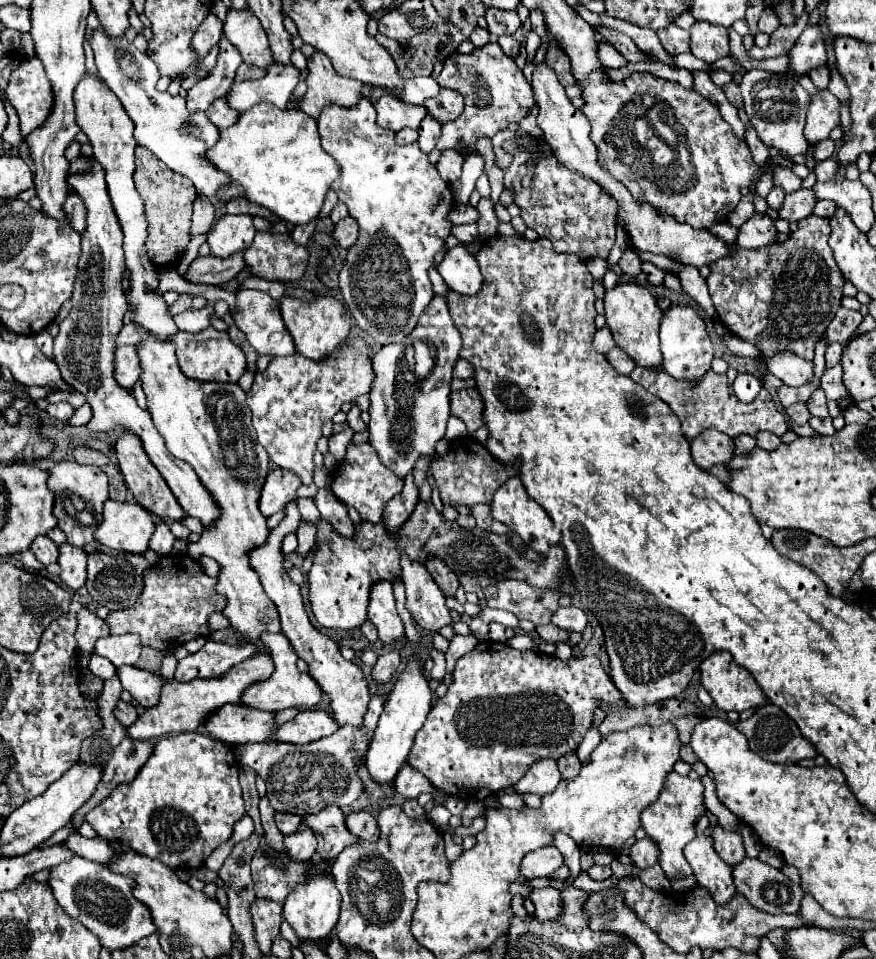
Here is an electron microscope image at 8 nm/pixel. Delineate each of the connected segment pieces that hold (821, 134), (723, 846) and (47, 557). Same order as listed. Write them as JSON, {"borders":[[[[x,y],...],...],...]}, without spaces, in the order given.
{"borders":[[[[821,92],[821,100],[811,100],[809,112],[807,112],[807,126],[805,126],[805,138],[809,142],[819,142],[829,136],[829,132],[841,122],[839,120],[839,100]]],[[[717,824],[713,828],[713,832],[711,832],[711,838],[713,838],[715,852],[719,852],[719,856],[729,866],[733,866],[733,864],[737,864],[737,862],[741,862],[745,858],[745,848],[743,848],[741,836],[737,832],[727,832]]],[[[37,536],[37,538],[33,540],[33,544],[31,544],[29,550],[31,550],[31,552],[37,556],[37,560],[43,562],[45,566],[55,564],[57,558],[59,558],[57,546],[55,546],[47,536]]]]}

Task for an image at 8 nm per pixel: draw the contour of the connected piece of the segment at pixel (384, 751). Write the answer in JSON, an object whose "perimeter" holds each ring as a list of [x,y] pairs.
{"perimeter":[[[411,658],[403,674],[399,676],[399,682],[395,682],[393,692],[389,694],[385,702],[385,710],[379,718],[379,724],[375,728],[373,740],[369,744],[367,756],[365,756],[365,766],[373,778],[373,782],[379,784],[389,784],[395,780],[399,768],[407,762],[407,754],[413,746],[417,730],[423,726],[427,714],[431,710],[431,690],[425,678],[425,672],[419,664],[417,658]]]}

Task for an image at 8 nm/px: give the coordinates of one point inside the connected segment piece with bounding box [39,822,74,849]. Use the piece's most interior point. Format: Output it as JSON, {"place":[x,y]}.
{"place":[62,834]}

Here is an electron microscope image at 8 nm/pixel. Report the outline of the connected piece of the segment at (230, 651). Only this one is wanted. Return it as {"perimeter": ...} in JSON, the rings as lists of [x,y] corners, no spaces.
{"perimeter":[[[207,640],[199,652],[183,658],[177,664],[175,678],[181,682],[189,682],[193,678],[215,678],[225,674],[229,668],[243,662],[245,658],[253,656],[255,652],[257,648],[253,644],[229,646],[223,642]]]}

